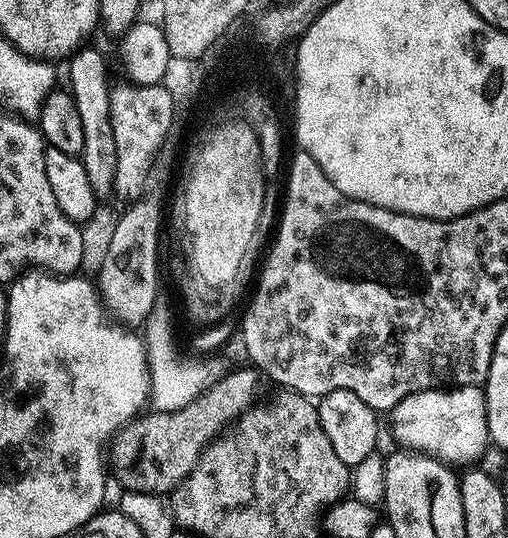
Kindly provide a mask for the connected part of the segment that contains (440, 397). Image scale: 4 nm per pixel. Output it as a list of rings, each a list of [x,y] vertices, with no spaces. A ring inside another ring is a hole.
[[[480,385],[425,390],[395,404],[391,411],[393,434],[414,449],[424,450],[446,463],[463,462],[484,452],[490,445],[485,392]]]

